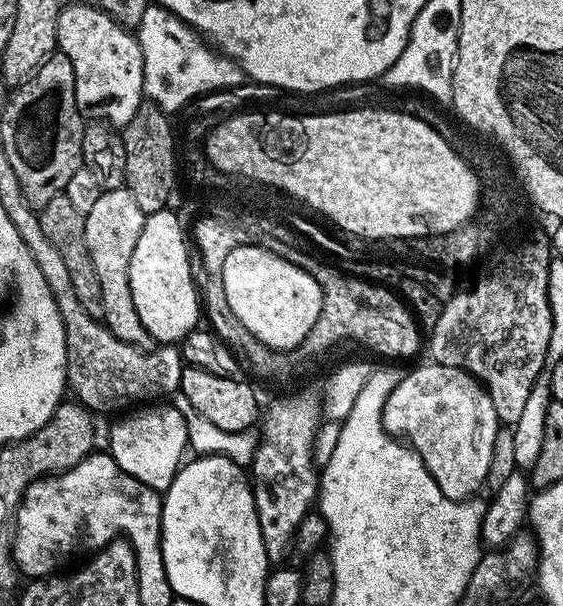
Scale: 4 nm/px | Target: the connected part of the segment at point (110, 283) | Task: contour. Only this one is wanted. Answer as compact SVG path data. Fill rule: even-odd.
M128 189L105 190L98 196L94 208L84 215L84 235L90 260L94 260L94 272L98 272L98 284L102 287L104 325L118 340L126 340L126 344L134 344L139 350L154 350L158 343L146 332L134 308L134 296L130 296L130 256L134 256L134 244L138 244L138 236L142 236L145 217Z

